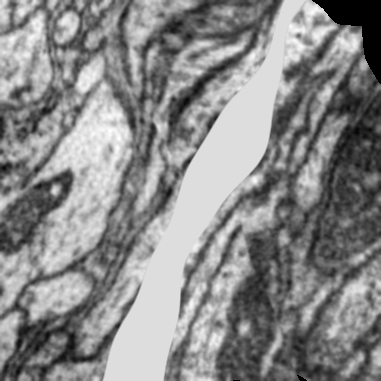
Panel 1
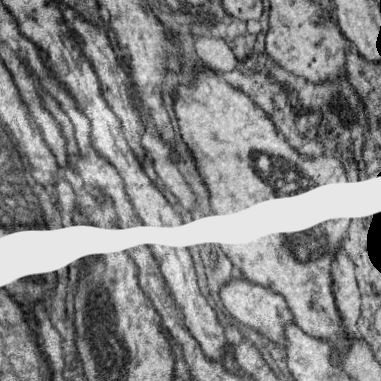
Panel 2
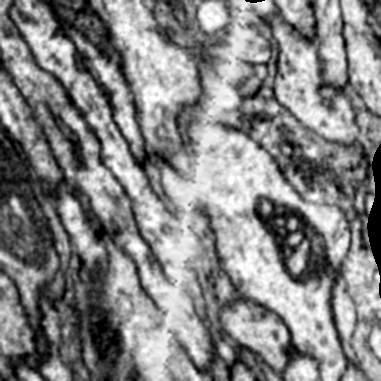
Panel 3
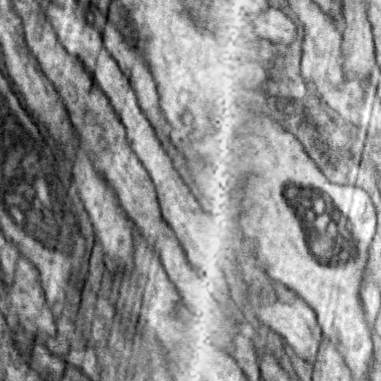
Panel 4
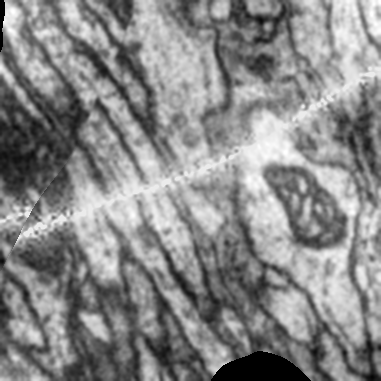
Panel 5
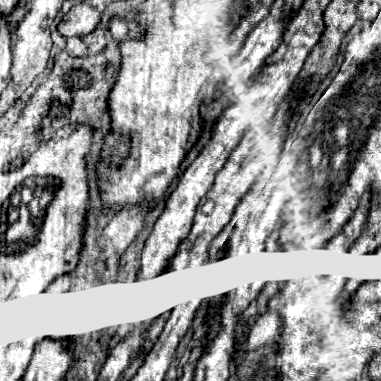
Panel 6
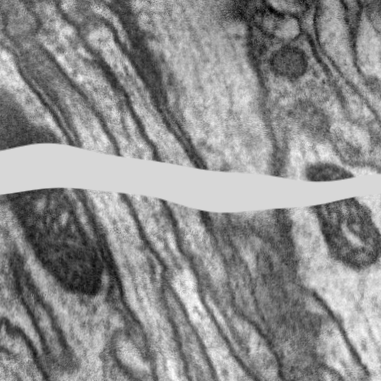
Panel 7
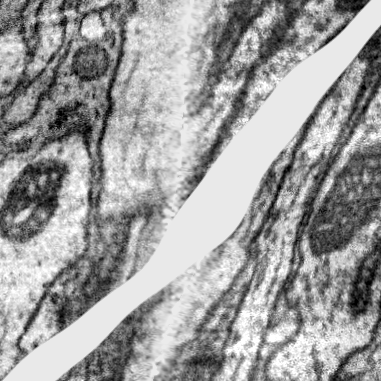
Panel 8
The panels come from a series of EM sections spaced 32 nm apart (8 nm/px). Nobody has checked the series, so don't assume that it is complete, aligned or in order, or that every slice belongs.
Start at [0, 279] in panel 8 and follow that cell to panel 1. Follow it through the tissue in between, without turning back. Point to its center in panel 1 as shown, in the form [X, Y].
[40, 231]

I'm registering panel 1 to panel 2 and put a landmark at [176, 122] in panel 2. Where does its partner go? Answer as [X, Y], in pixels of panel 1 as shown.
[133, 144]

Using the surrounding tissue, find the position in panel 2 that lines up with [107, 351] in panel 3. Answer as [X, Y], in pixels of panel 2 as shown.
[110, 365]

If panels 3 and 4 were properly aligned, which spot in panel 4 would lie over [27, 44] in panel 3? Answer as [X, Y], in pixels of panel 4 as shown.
[52, 28]

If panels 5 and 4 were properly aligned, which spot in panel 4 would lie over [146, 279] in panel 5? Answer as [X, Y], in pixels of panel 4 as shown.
[159, 269]

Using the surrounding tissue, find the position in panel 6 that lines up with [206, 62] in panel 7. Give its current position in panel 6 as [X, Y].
[160, 83]

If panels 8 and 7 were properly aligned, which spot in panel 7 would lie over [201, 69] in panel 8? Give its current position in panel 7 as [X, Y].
[171, 96]

